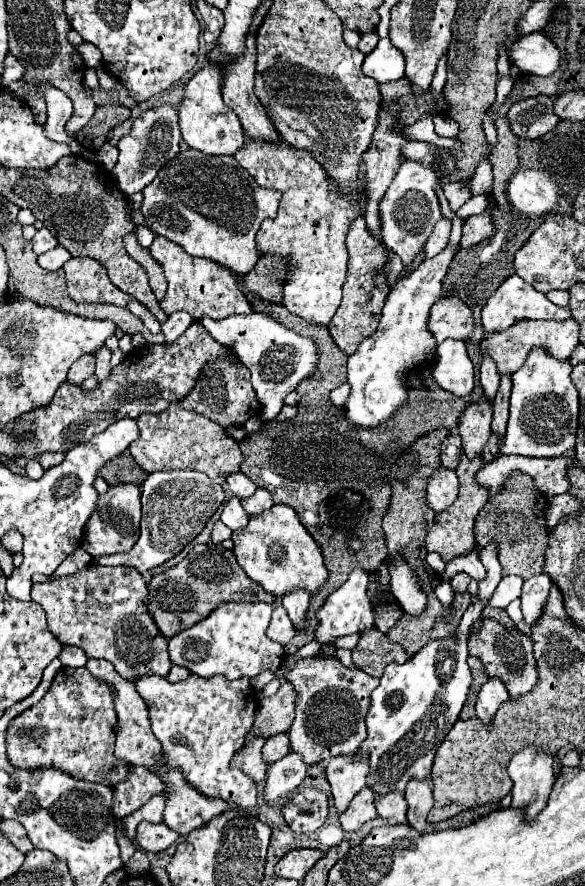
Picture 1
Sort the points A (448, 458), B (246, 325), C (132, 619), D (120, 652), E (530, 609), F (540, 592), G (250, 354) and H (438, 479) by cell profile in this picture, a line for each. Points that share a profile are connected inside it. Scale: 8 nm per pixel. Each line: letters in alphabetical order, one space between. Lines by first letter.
A
B G
C D
E F
H

